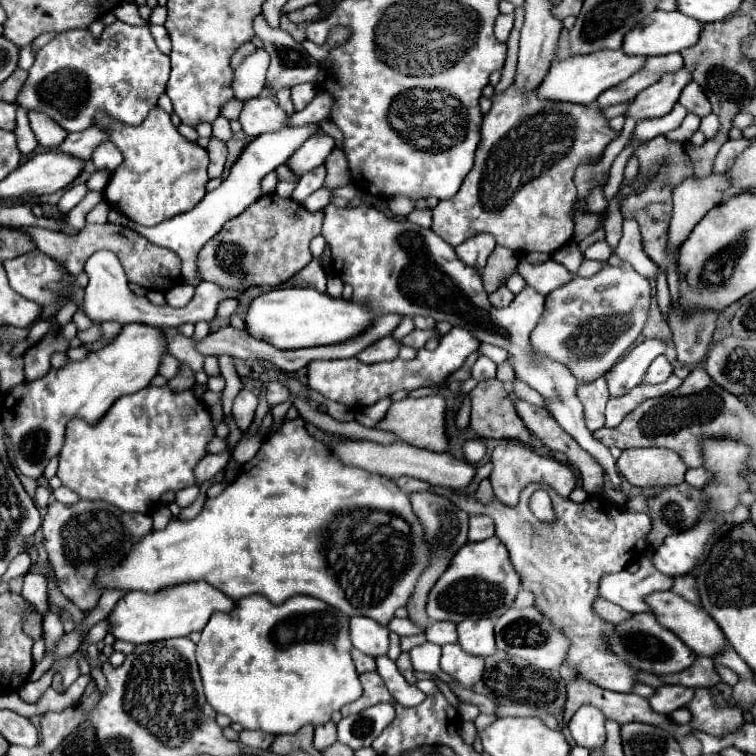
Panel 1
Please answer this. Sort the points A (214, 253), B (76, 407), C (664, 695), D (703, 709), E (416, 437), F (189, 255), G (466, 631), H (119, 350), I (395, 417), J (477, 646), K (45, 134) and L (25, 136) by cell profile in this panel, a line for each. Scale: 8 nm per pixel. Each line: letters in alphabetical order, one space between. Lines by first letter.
A
B H
C
D
E I
F
G J
K
L

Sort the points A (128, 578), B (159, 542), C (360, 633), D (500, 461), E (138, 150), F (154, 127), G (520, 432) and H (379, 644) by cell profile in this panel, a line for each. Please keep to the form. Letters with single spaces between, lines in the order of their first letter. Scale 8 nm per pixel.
A B
C H
D
E F
G

